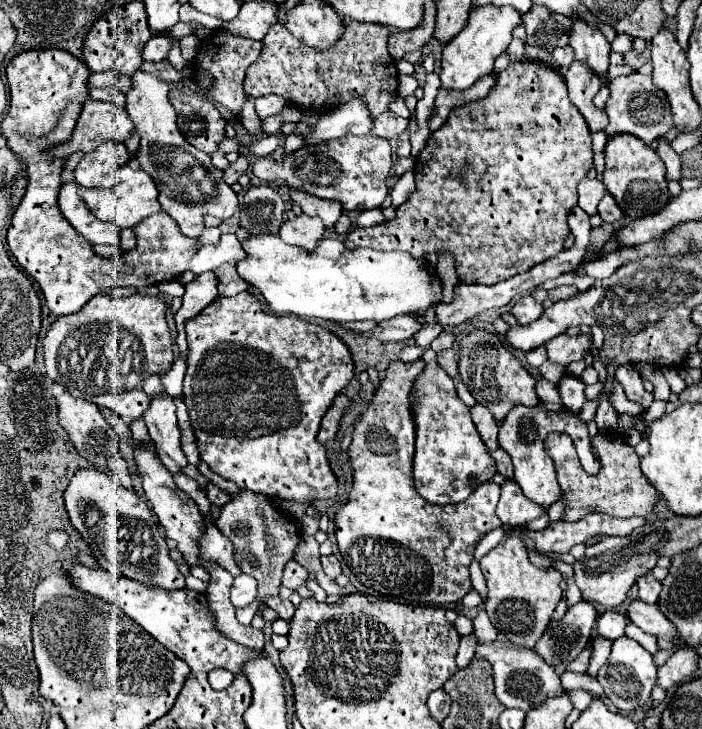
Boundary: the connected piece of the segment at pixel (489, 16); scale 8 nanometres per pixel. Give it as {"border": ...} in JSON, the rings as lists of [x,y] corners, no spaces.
{"border":[[[475,6],[469,14],[467,28],[455,36],[455,40],[447,42],[443,46],[443,72],[441,72],[441,88],[445,90],[463,90],[471,88],[479,78],[493,72],[493,62],[497,56],[501,56],[509,42],[511,32],[521,24],[521,14],[511,6]]]}

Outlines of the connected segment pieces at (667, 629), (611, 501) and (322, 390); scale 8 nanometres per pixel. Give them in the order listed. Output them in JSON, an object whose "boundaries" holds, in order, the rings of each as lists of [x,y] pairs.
{"boundaries":[[[[633,600],[627,606],[627,616],[629,620],[639,626],[643,632],[653,634],[659,638],[659,646],[663,650],[675,650],[673,638],[675,638],[675,626],[659,612],[657,604],[647,604],[643,600]]],[[[551,432],[551,436],[547,436],[547,440],[545,440],[547,454],[555,462],[557,480],[563,490],[563,498],[567,500],[563,518],[565,520],[581,520],[583,516],[587,516],[591,512],[601,512],[601,514],[609,514],[609,516],[617,516],[617,518],[647,516],[651,512],[651,506],[657,500],[657,490],[643,476],[635,448],[627,446],[621,438],[617,442],[613,442],[613,438],[609,434],[605,434],[605,436],[597,434],[593,438],[593,446],[597,448],[597,452],[601,456],[601,464],[603,464],[599,474],[595,474],[595,476],[587,474],[581,468],[573,440],[567,434]]],[[[241,292],[241,294],[231,296],[231,298],[213,300],[201,314],[197,314],[195,318],[185,322],[185,332],[187,332],[187,340],[189,340],[189,356],[187,356],[187,374],[183,380],[183,396],[185,396],[187,410],[189,410],[191,428],[193,428],[195,438],[197,438],[197,448],[199,448],[201,460],[207,462],[215,474],[223,476],[225,480],[235,482],[239,488],[247,488],[253,492],[263,492],[269,496],[277,494],[281,498],[287,498],[293,502],[307,502],[307,504],[311,504],[315,498],[335,496],[337,494],[337,478],[333,476],[333,472],[329,468],[325,448],[315,440],[315,436],[319,432],[319,424],[321,424],[323,414],[331,406],[331,400],[353,378],[353,360],[351,360],[347,346],[329,330],[325,330],[317,324],[309,324],[297,316],[265,314],[261,310],[259,302],[255,300],[255,296],[251,296],[249,292]]]]}

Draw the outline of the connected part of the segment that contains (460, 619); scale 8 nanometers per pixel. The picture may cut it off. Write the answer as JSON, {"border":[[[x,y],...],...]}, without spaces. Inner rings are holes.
{"border":[[[463,614],[457,616],[457,620],[455,620],[453,626],[455,626],[455,630],[457,630],[461,636],[467,636],[467,634],[473,632],[473,622],[471,622],[471,618],[467,618],[467,616],[463,616]]]}

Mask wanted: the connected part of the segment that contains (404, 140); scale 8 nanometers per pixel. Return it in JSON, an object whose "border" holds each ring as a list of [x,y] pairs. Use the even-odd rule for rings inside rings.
{"border":[[[411,116],[411,120],[409,120],[409,128],[405,130],[405,132],[401,132],[399,134],[399,138],[397,138],[397,156],[399,158],[405,158],[405,156],[409,156],[411,154],[411,144],[409,144],[409,136],[415,132],[415,118]]]}

